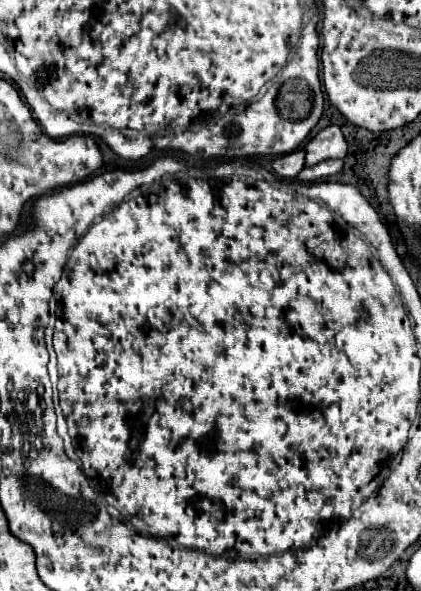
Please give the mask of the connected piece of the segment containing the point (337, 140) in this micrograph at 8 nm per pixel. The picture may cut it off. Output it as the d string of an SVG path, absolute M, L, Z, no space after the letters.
M329 125L321 129L307 145L305 145L305 167L321 163L325 159L343 159L347 155L347 141L337 125Z

